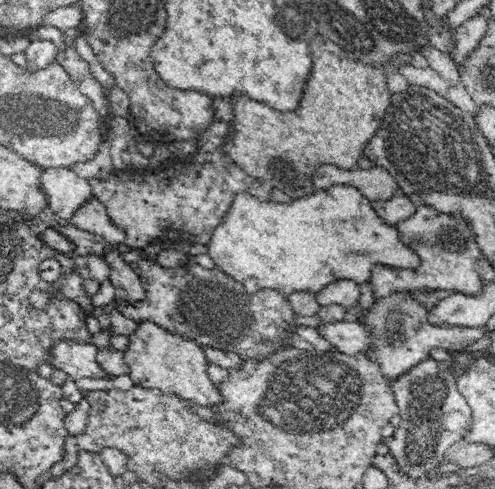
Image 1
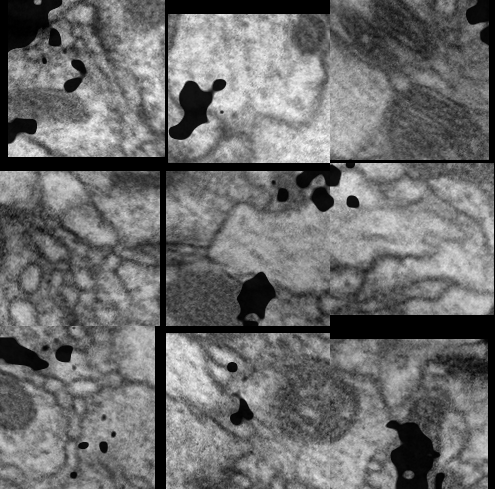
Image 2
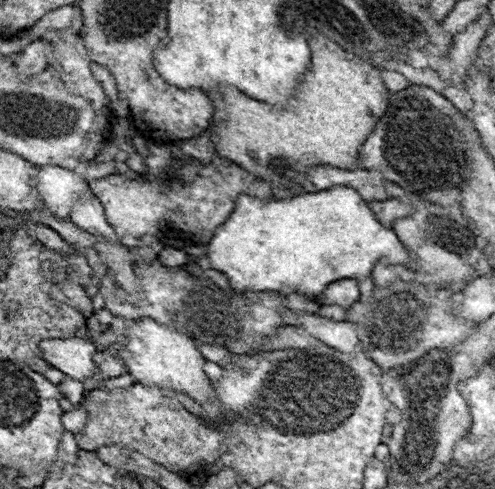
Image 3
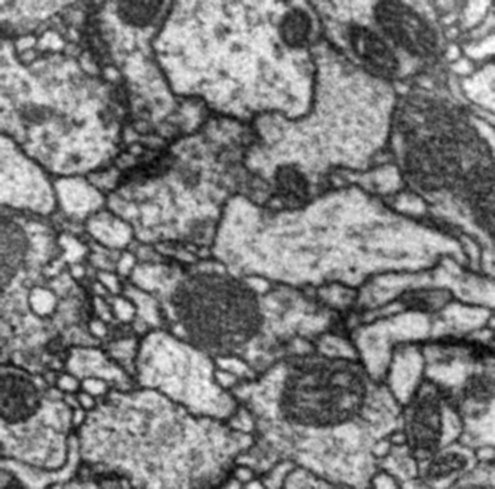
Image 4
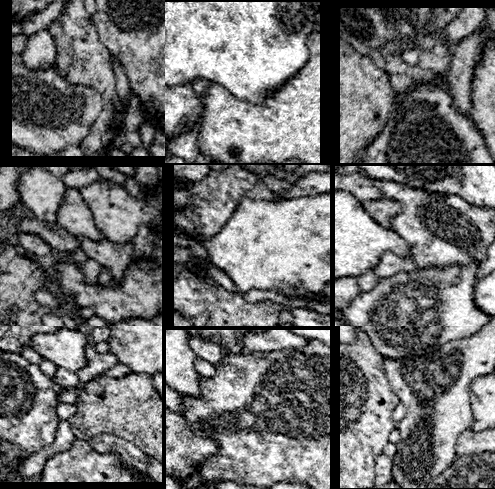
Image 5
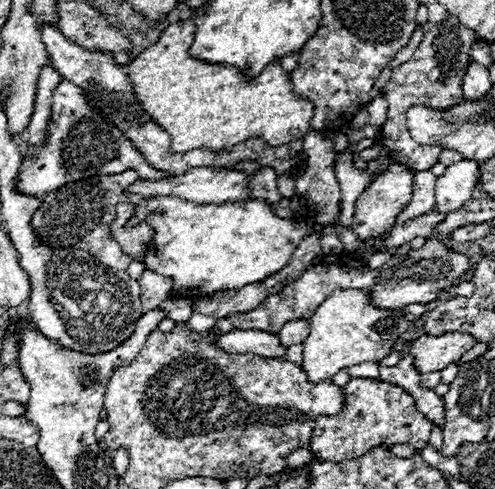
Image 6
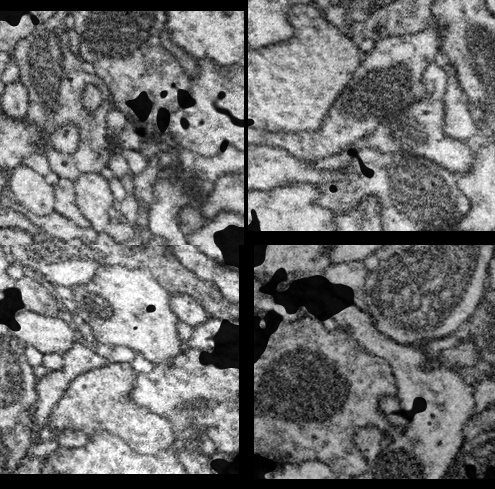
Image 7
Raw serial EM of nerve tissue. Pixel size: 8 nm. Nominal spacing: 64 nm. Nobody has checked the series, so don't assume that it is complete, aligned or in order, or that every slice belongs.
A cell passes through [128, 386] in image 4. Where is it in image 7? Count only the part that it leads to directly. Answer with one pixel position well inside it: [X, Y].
[52, 335]

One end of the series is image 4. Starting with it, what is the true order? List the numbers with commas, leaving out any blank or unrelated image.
4, 2, 1, 3, 5, 6, 7

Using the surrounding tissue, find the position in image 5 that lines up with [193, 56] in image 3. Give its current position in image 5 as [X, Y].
[184, 57]

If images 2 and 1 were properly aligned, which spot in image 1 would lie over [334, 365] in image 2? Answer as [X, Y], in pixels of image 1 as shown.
[339, 350]

